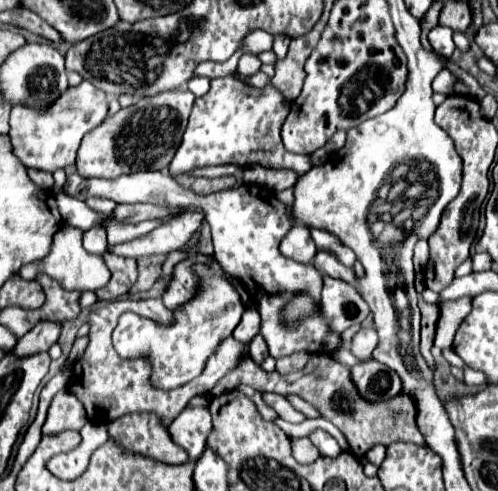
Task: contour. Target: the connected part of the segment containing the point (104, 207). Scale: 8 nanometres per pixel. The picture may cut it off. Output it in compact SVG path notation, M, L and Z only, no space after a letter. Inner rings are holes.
M89 198L87 206L99 214L109 214L117 204L113 200L107 200L107 198Z

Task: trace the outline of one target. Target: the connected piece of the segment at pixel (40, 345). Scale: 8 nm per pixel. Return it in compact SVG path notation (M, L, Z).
M39 322L33 330L29 330L23 338L17 340L13 348L19 356L31 356L37 352L47 352L61 336L61 322Z

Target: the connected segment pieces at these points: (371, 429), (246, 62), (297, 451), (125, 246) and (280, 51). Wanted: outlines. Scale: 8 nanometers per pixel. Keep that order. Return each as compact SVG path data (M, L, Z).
M309 354L309 362L303 370L291 372L287 376L281 376L277 372L265 372L259 364L255 364L251 358L241 360L241 364L231 370L225 378L219 380L219 384L213 390L213 396L231 392L237 384L249 384L259 392L277 392L277 394L297 394L305 402L311 402L321 416L329 422L333 422L343 436L347 438L349 446L353 446L355 454L365 454L375 444L389 446L393 442L413 442L413 444L425 444L423 434L419 434L419 426L415 426L415 398L411 394L397 394L391 398L391 402L367 402L359 390L355 390L355 382L351 382L351 370L339 362L335 362L329 354Z
M245 54L245 56L241 56L241 60L239 60L237 72L239 72L239 74L245 74L245 76L253 76L259 68L261 68L259 58L257 58L257 56L251 56L251 54Z
M307 436L305 438L291 438L291 452L293 452L293 458L301 464L311 464L321 456L319 450L311 444L311 440Z
M185 210L171 222L149 232L147 236L109 246L109 250L113 254L134 259L139 256L149 256L149 254L169 254L171 250L177 250L191 240L195 230L201 226L201 220L203 220L203 214L199 210Z
M275 34L273 36L273 52L277 54L277 58L283 58L287 54L287 48L289 48L289 36L285 34Z

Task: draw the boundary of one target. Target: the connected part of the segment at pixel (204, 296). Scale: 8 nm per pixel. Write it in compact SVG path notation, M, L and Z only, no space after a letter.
M209 256L209 262L195 262L193 272L199 282L195 298L173 312L171 324L161 324L135 312L125 312L113 330L113 348L117 354L125 360L147 360L151 364L151 386L159 390L175 390L197 378L203 372L207 358L217 350L223 338L233 334L247 310L239 294L235 294L235 286L227 278L229 274L223 272L223 266L217 264L215 256Z

